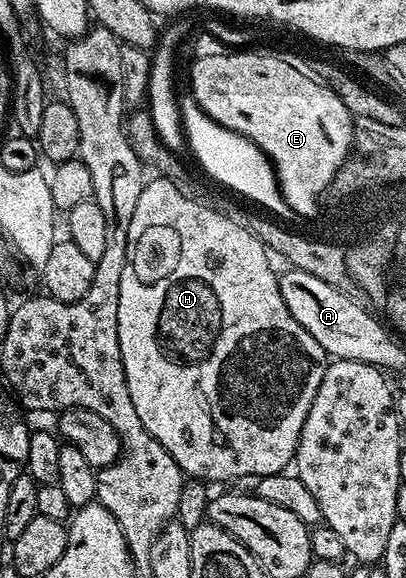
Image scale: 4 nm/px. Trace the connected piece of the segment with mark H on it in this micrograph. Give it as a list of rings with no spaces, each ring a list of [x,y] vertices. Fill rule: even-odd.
[[[147,179],[143,183],[140,202],[136,202],[132,222],[128,226],[124,278],[120,278],[118,337],[124,378],[128,382],[128,394],[132,394],[132,406],[136,406],[136,414],[140,414],[144,430],[148,430],[148,434],[152,434],[152,438],[156,438],[156,442],[160,442],[160,446],[172,454],[187,477],[195,476],[198,480],[242,480],[245,476],[257,478],[285,472],[294,464],[304,418],[308,418],[308,410],[312,410],[312,398],[316,398],[316,390],[320,390],[320,378],[324,378],[328,363],[324,346],[320,346],[320,342],[316,342],[316,338],[312,338],[312,334],[308,334],[308,330],[304,330],[304,326],[292,318],[288,306],[284,306],[278,285],[279,273],[274,272],[270,265],[271,253],[245,224],[236,225],[215,210],[186,198],[170,180],[155,179]]]

